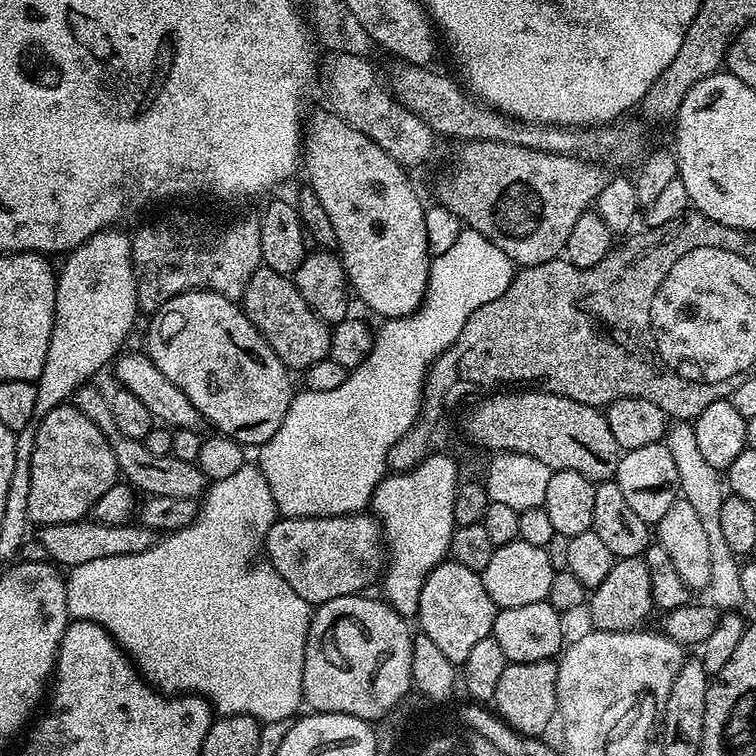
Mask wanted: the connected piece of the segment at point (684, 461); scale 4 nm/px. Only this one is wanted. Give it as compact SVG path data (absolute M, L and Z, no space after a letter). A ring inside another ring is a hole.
M676 422L667 429L666 443L670 454L674 457L674 466L678 466L680 492L683 499L694 506L702 527L706 529L706 539L710 542L710 582L706 589L707 603L719 610L740 610L745 607L744 591L740 581L740 568L737 567L737 553L730 550L726 538L722 535L720 525L720 511L726 495L722 487L721 473L706 458L702 458L702 450L698 450L698 438L695 427L688 422ZM721 488L721 489L720 489ZM736 564L736 565L735 565Z

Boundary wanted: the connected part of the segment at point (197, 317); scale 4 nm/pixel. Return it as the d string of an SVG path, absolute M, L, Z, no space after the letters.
M193 290L191 292L180 292L176 296L171 296L169 300L163 301L159 305L160 313L152 320L152 325L148 328L148 349L146 355L148 359L154 362L154 366L158 366L158 370L170 382L174 382L174 386L178 386L178 390L182 390L182 394L186 394L186 398L190 398L190 402L200 412L201 417L205 421L209 420L213 424L215 431L222 436L234 438L245 446L259 446L266 443L270 438L274 438L274 434L278 430L278 426L282 426L282 418L286 418L288 407L292 404L294 395L294 387L290 380L290 370L285 366L281 359L274 353L271 346L264 340L264 335L250 323L248 315L244 312L243 307L235 300L228 300L222 294L210 292L207 290Z

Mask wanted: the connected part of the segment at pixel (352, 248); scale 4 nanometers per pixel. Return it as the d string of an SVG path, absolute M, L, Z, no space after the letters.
M328 110L318 113L309 124L307 121L306 131L302 136L302 156L305 161L308 159L307 183L314 190L314 194L318 194L318 202L322 202L322 210L326 210L326 214L330 214L330 226L334 226L336 235L335 251L339 255L340 265L344 267L344 272L348 276L349 289L370 311L377 312L380 318L398 320L402 316L411 316L419 309L420 303L424 301L424 291L428 289L430 253L426 238L426 218L424 217L426 208L425 205L420 205L420 196L412 189L412 184L408 181L407 174L404 173L407 171L394 158L390 158L390 154L386 154L386 150L382 150L382 146L378 146L370 138L366 138L366 134L354 130L354 126L350 126L341 116Z

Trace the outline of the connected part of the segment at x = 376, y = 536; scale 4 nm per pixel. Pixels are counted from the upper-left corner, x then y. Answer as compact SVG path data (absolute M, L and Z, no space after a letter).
M368 514L278 518L264 535L262 552L272 569L313 606L363 593L367 584L377 583L386 556L379 523Z

